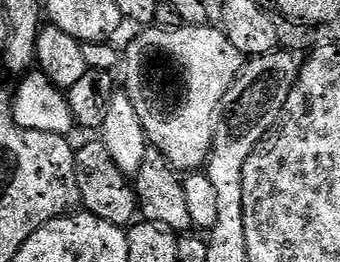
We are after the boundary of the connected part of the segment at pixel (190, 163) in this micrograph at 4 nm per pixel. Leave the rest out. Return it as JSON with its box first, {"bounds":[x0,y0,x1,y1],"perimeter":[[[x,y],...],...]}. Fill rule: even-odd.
{"bounds":[122,24,245,171],"perimeter":[[[181,24],[174,29],[161,29],[159,27],[148,27],[140,33],[128,45],[128,50],[122,53],[122,70],[124,69],[124,85],[123,92],[128,94],[130,103],[134,103],[134,111],[138,111],[138,119],[142,119],[142,127],[148,136],[148,144],[155,152],[162,154],[173,169],[177,171],[200,171],[205,168],[209,153],[212,152],[212,134],[218,116],[220,101],[226,95],[226,91],[234,83],[234,79],[240,74],[244,68],[245,56],[238,51],[238,47],[234,47],[234,43],[230,43],[230,39],[226,39],[223,29],[213,27],[211,24],[206,25],[185,25]]]}

